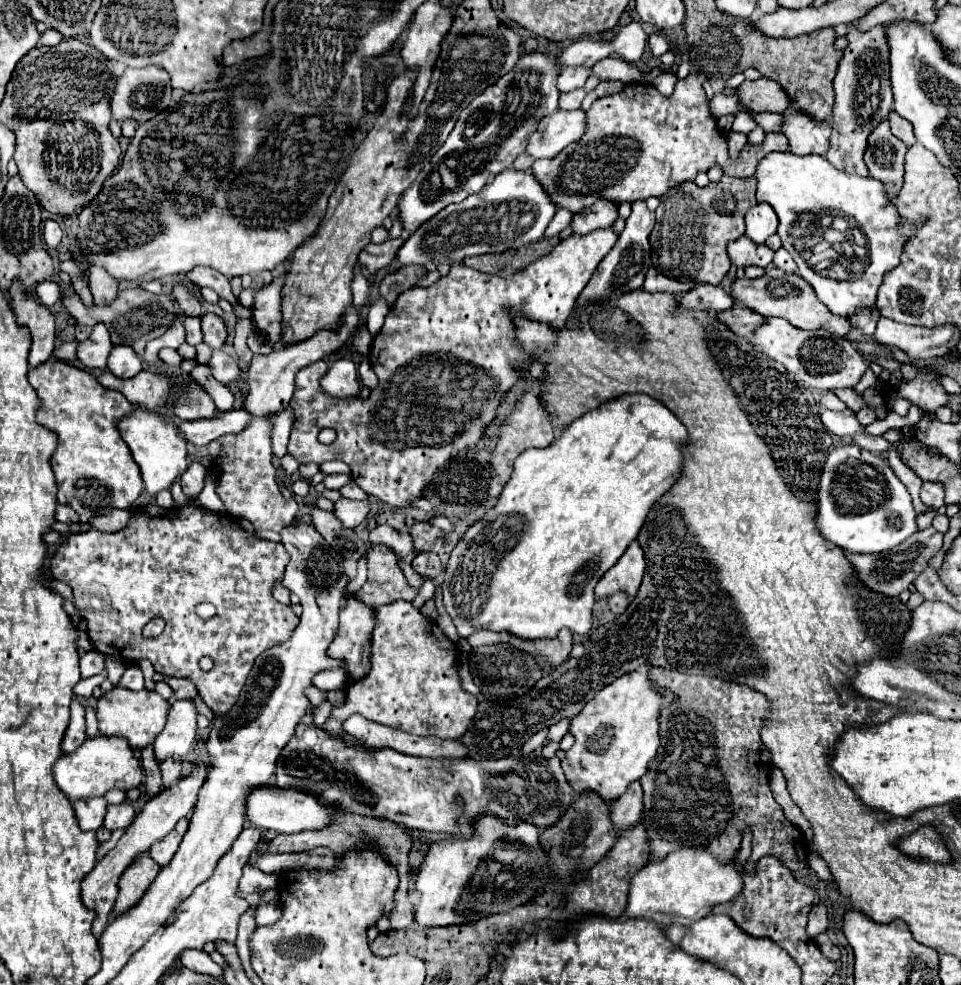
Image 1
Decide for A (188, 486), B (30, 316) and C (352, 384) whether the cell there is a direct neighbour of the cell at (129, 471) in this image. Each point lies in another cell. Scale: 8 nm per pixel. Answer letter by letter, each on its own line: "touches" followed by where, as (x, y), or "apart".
A: apart
B: touches (40, 364)
C: apart

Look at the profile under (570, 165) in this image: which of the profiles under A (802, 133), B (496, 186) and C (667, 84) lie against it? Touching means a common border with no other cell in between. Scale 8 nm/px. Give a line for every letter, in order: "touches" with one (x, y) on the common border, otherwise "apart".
A: touches (786, 139)
B: touches (544, 188)
C: touches (661, 92)

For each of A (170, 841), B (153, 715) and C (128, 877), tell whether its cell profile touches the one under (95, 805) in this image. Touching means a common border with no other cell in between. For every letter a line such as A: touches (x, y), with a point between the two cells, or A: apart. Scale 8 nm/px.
A: apart
B: apart
C: apart

